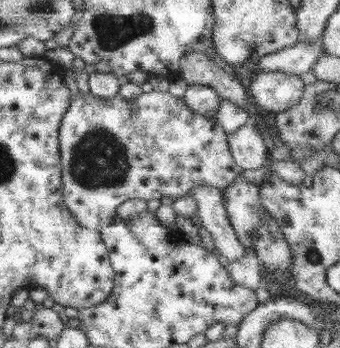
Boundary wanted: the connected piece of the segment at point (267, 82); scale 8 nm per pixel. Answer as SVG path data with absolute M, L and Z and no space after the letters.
M262 70L253 78L248 93L259 107L276 114L298 105L304 97L304 89L306 83L300 76Z

